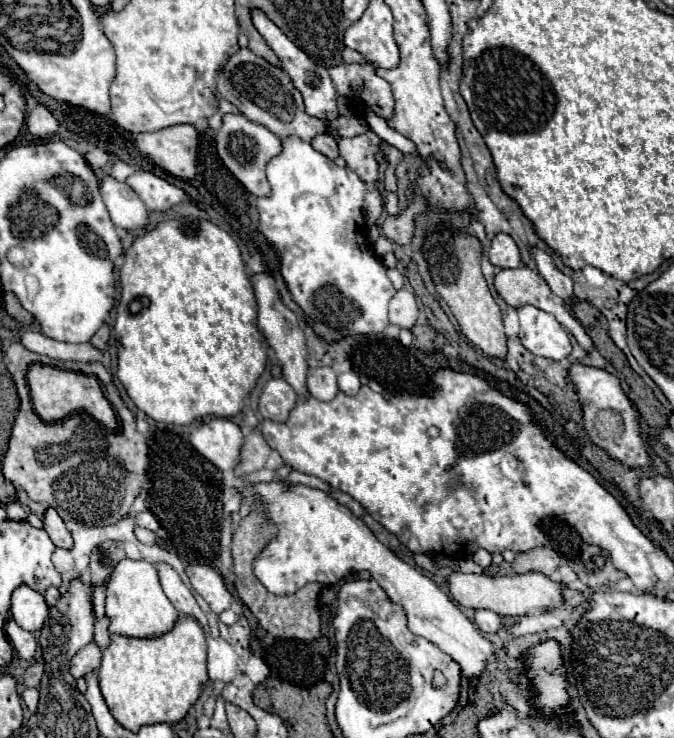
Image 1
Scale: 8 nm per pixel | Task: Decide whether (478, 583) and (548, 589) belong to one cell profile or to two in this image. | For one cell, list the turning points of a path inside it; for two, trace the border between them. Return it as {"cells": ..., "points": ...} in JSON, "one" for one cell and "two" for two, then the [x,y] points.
{"cells":"one","points":[[513,592]]}

